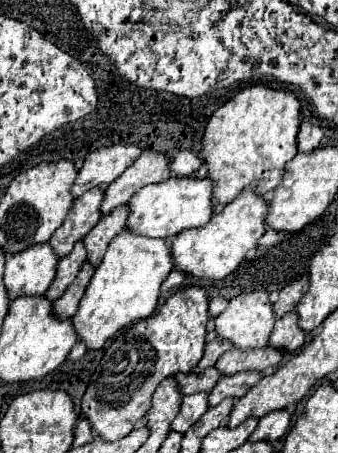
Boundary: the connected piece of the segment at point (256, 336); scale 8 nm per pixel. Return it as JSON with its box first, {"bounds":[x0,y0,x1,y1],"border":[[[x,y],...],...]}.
{"bounds":[216,290,276,348],"border":[[[254,290],[248,294],[240,294],[230,300],[228,308],[216,316],[216,332],[220,338],[228,338],[236,348],[262,348],[268,344],[270,330],[274,328],[276,314],[266,290]]]}

